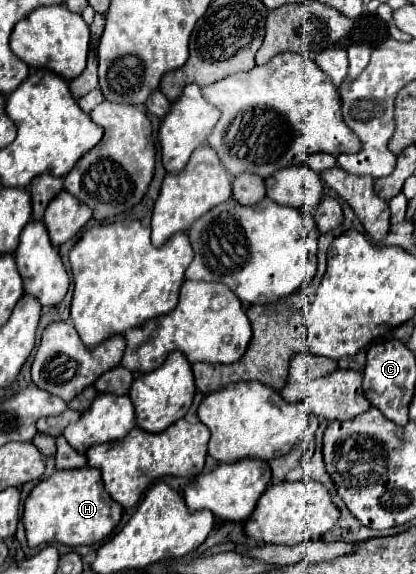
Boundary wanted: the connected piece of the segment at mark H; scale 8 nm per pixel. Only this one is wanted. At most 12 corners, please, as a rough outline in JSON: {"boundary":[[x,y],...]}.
{"boundary":[[92,467],[54,471],[26,497],[28,547],[108,537],[122,507]]}

